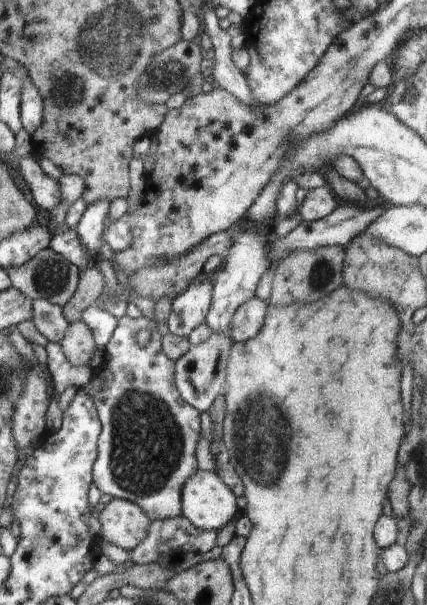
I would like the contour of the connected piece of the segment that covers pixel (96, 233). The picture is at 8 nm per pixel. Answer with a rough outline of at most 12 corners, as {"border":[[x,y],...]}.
{"border":[[110,200],[87,205],[75,231],[95,256],[102,246]]}

